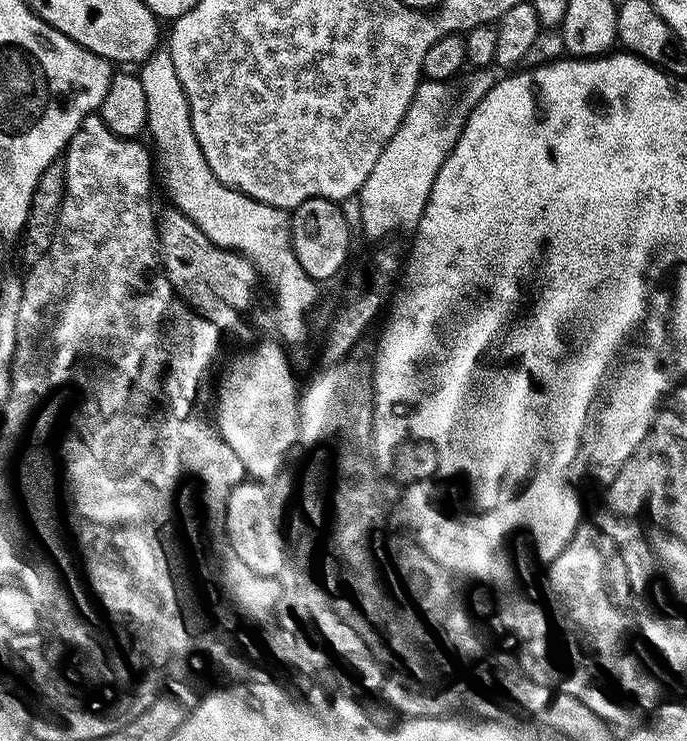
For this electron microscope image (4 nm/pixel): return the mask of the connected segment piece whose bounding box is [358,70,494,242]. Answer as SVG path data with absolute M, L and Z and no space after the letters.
M487 71L477 73L465 86L464 92L455 92L451 83L427 78L421 79L414 90L406 118L402 118L398 130L394 130L394 138L390 138L382 154L378 154L378 162L374 162L370 178L366 178L358 193L360 207L367 213L362 229L372 242L391 237L388 236L391 232L411 233L418 226L442 162L458 142L472 107L493 86L493 77L488 77Z

